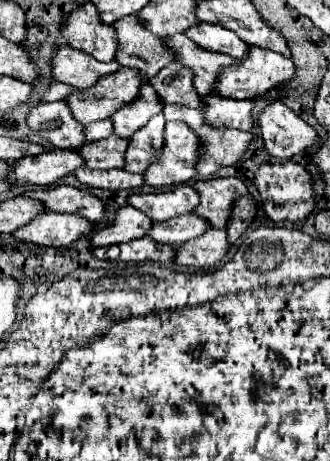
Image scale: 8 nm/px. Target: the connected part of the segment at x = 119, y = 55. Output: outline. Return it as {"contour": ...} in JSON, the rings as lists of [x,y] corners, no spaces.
{"contour":[[[124,16],[112,24],[116,30],[116,62],[124,68],[134,68],[142,78],[150,80],[166,64],[174,60],[174,54],[162,44],[158,36],[148,32],[136,16]]]}

